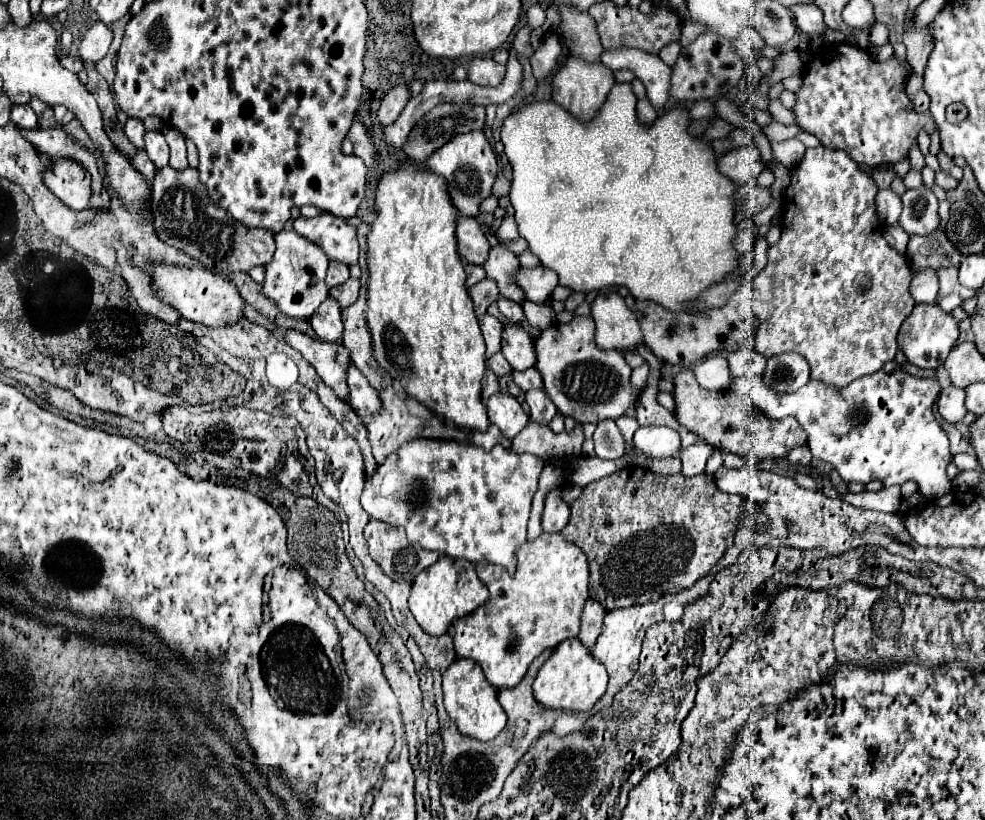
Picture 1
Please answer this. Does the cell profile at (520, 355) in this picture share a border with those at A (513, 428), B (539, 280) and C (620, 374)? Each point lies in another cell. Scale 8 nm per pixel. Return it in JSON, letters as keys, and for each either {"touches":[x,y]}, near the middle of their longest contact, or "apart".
{"A":"apart","B":"apart","C":{"touches":[535,353]}}

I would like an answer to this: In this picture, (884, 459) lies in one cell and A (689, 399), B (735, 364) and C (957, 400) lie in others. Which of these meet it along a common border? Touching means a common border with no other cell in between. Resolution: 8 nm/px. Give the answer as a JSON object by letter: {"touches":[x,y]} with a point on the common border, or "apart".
{"A":{"touches":[769,416]},"B":{"touches":[747,377]},"C":{"touches":[937,396]}}

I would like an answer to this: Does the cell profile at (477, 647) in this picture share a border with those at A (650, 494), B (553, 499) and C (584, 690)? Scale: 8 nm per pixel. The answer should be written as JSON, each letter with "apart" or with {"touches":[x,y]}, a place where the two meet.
{"A":{"touches":[586,558]},"B":{"touches":[552,533]},"C":{"touches":[564,640]}}

